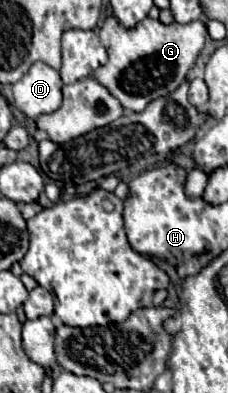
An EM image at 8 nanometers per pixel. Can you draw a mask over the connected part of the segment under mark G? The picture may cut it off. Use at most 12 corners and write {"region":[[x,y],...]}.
{"region":[[107,17],[93,75],[139,113],[185,81],[203,21]]}

